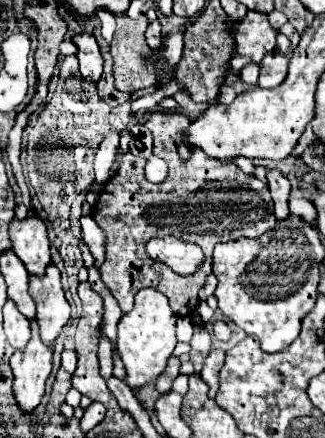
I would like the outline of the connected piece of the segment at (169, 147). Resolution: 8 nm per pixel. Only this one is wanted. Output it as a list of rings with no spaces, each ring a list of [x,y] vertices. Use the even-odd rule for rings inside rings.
[[[152,112],[144,126],[154,136],[154,154],[168,162],[170,179],[160,184],[148,182],[144,178],[146,160],[136,158],[130,150],[122,152],[118,148],[116,162],[120,164],[120,168],[106,182],[106,190],[100,192],[100,198],[92,210],[96,224],[106,234],[106,260],[100,266],[100,274],[106,286],[112,290],[114,298],[118,300],[122,312],[130,312],[136,292],[150,284],[150,288],[160,290],[170,300],[170,308],[174,314],[192,316],[198,308],[198,290],[206,284],[206,278],[210,276],[210,252],[214,250],[214,246],[218,242],[242,238],[242,234],[244,238],[258,238],[260,234],[264,234],[276,224],[276,216],[272,214],[272,202],[268,198],[262,198],[258,192],[254,192],[254,190],[262,190],[264,184],[248,174],[242,172],[238,174],[238,170],[232,172],[232,178],[230,174],[228,176],[220,174],[220,170],[216,172],[218,178],[216,182],[224,182],[224,188],[228,190],[222,190],[216,184],[206,190],[196,190],[196,192],[206,192],[204,202],[196,198],[196,202],[190,204],[186,202],[186,198],[176,196],[178,192],[190,192],[186,176],[194,176],[194,162],[218,162],[218,158],[206,156],[206,152],[202,152],[200,148],[190,148],[190,158],[186,160],[178,154],[178,146],[174,144],[174,140],[180,136],[180,126],[188,126],[188,124],[190,124],[188,116],[182,112]],[[208,198],[216,198],[216,200],[208,200]],[[166,234],[202,246],[202,250],[206,252],[206,262],[192,276],[180,276],[174,270],[170,270],[166,264],[146,256],[146,242]]]

